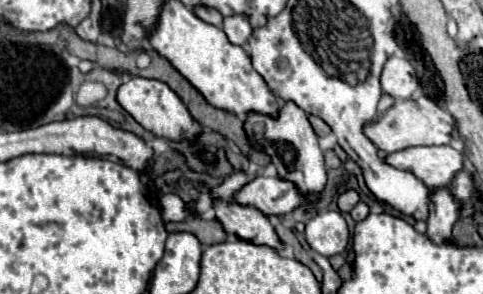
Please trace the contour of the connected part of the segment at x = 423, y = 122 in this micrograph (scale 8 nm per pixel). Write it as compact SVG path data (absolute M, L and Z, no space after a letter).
M429 97L397 101L381 119L365 125L365 135L375 147L385 153L403 151L415 145L449 145L453 131L453 117Z

